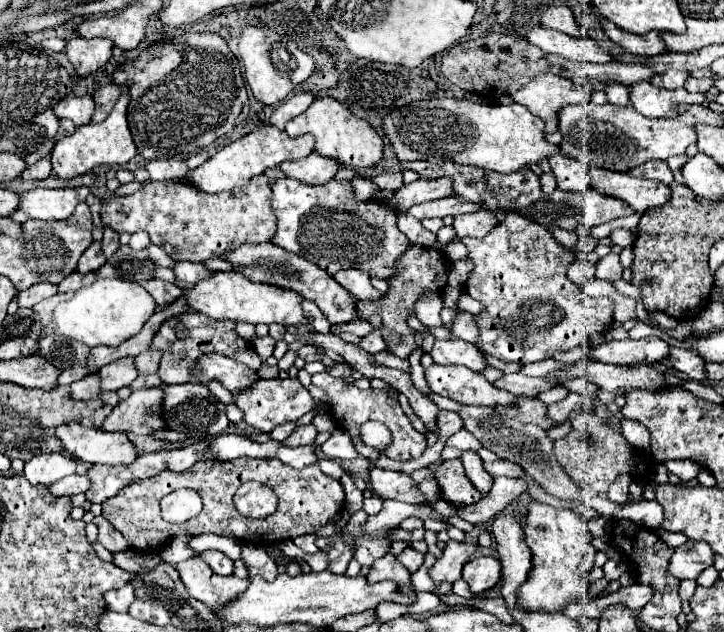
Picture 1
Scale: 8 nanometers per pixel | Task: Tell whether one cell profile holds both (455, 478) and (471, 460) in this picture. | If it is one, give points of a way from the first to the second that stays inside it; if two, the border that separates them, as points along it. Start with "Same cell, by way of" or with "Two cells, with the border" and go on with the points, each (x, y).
Two cells, with the border (460, 459), (464, 465), (466, 476), (472, 481), (476, 490), (482, 491), (482, 494), (485, 495)

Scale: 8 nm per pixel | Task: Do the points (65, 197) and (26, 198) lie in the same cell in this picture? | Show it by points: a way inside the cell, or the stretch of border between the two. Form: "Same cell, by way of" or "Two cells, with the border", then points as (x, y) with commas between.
Same cell, by way of (47, 203)

